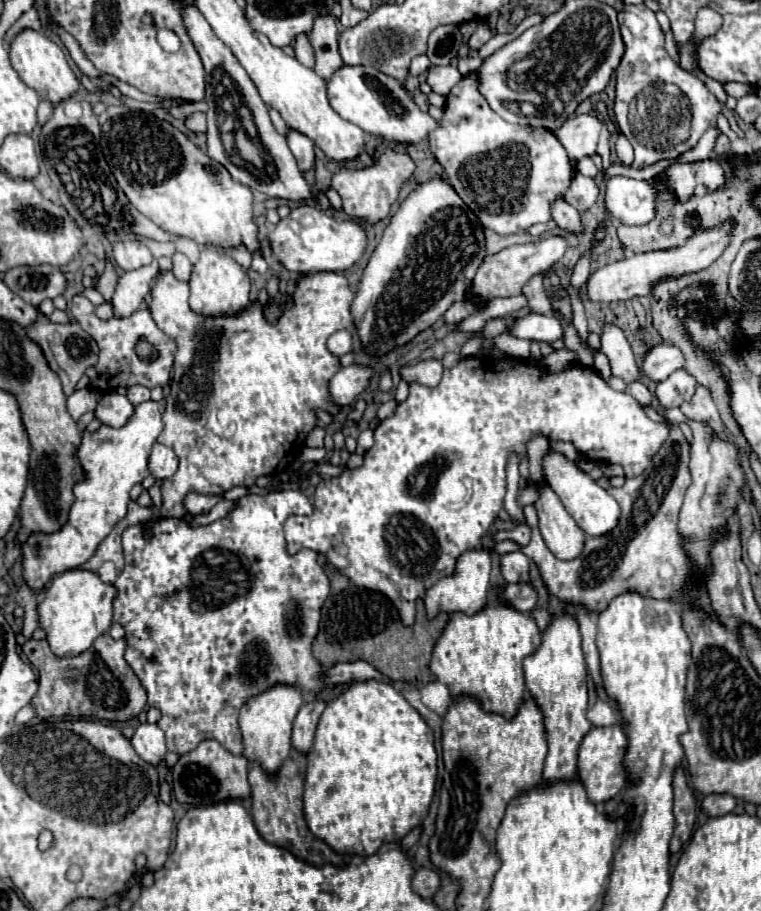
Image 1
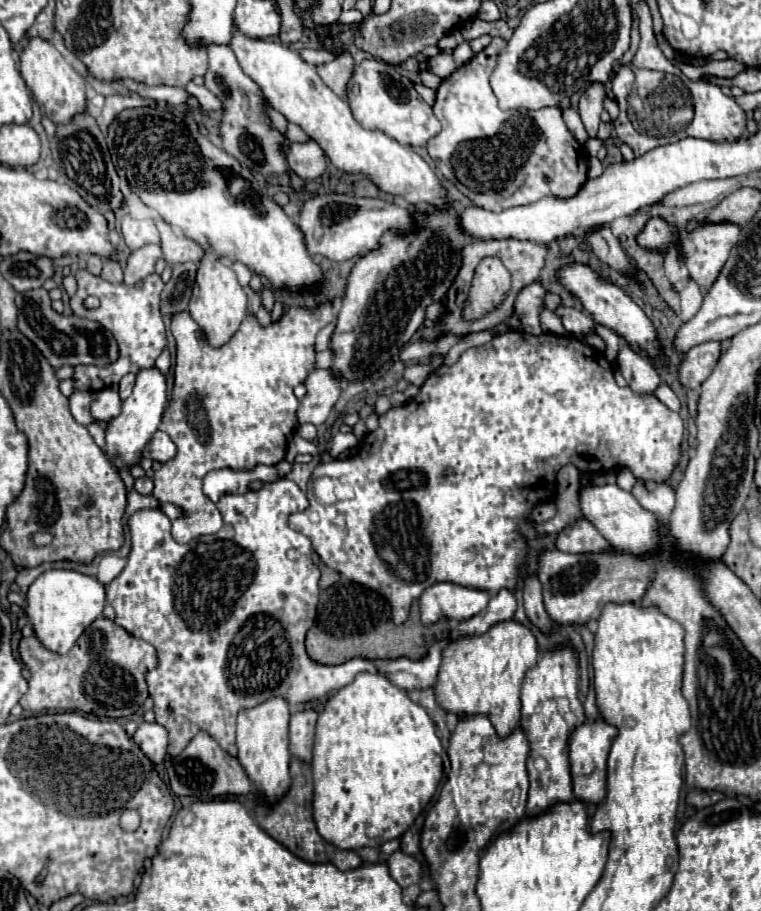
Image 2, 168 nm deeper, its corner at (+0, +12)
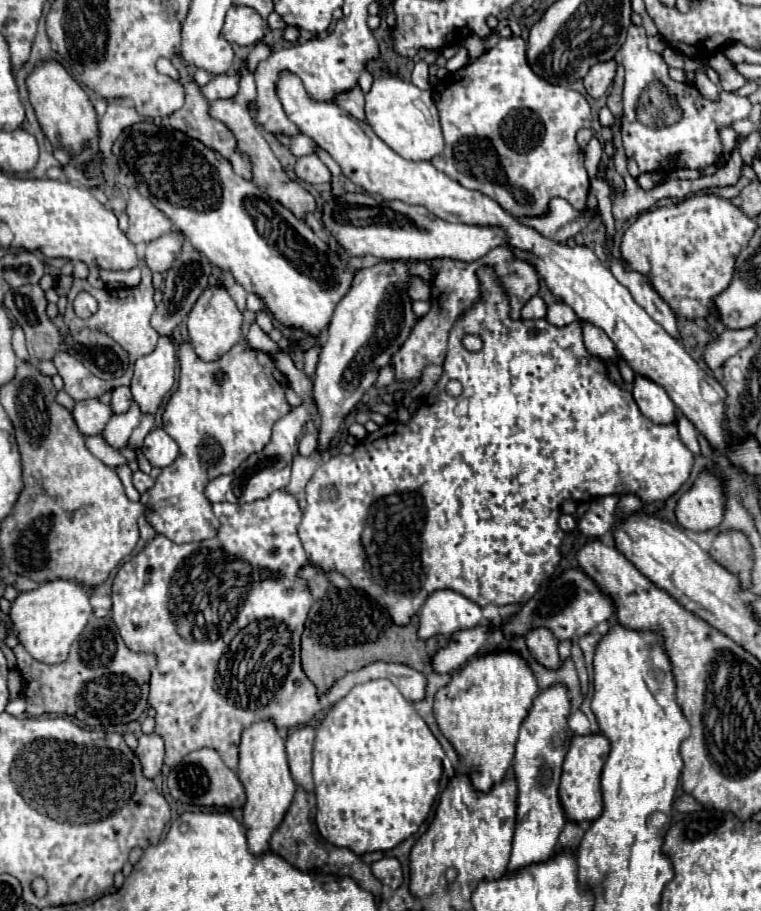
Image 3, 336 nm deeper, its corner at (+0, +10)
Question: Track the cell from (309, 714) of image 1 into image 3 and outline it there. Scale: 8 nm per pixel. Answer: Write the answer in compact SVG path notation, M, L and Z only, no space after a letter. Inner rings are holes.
M299 727L287 737L287 759L293 781L307 793L313 791L311 779L311 751L313 751L315 729L313 727Z

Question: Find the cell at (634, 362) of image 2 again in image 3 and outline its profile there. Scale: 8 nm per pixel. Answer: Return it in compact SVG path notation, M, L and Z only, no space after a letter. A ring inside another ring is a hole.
M637 375L633 383L633 397L639 411L655 425L677 423L677 409L661 385Z

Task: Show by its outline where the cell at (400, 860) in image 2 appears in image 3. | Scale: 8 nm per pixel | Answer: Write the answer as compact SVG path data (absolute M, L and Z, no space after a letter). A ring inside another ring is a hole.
M383 857L383 859L375 861L371 865L371 871L383 885L389 885L391 889L397 889L401 885L401 881L403 881L401 863L395 857Z

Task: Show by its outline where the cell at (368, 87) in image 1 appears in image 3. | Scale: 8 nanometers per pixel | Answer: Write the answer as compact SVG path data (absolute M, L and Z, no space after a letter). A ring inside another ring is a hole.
M397 77L375 79L371 91L365 95L365 113L371 129L401 157L409 161L431 161L443 151L443 133L439 115L431 99L431 91L421 91L409 81Z

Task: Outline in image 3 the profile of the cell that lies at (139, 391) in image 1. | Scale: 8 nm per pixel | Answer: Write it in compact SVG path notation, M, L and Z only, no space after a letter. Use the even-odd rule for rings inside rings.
M117 387L117 389L113 389L113 397L111 397L111 403L109 403L113 415L127 413L129 405L131 405L131 391L129 391L129 387Z

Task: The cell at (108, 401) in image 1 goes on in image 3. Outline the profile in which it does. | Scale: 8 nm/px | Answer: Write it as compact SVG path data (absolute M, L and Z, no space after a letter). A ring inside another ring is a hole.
M85 399L75 403L73 411L71 411L77 429L89 437L89 435L101 435L101 431L105 429L107 421L111 419L111 407L101 403L99 399Z

